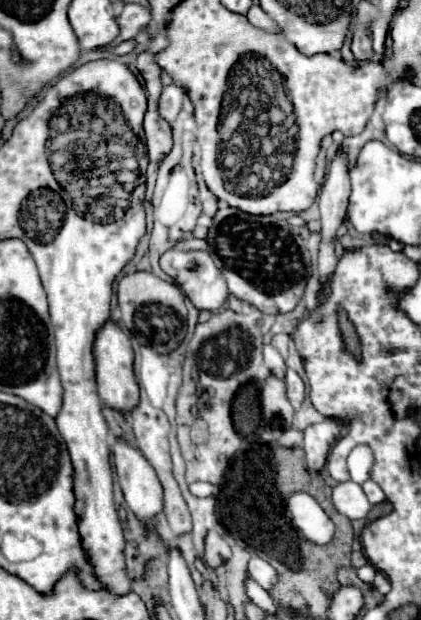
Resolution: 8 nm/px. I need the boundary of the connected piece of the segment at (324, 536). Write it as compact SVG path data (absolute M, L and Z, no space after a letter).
M293 493L287 497L287 511L293 521L293 527L303 533L305 539L325 545L333 537L333 521L325 515L319 503L307 493Z

